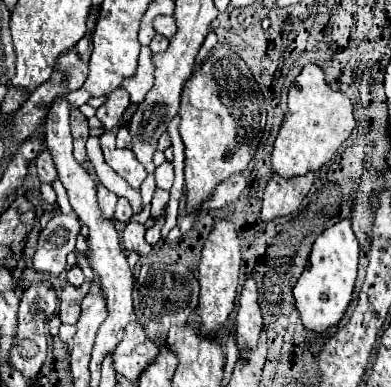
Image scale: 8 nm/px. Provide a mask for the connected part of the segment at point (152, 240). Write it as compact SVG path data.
M164 211L162 219L159 219L158 222L155 223L153 227L146 230L145 240L149 244L155 245L161 239L161 229L164 224L165 217L166 217L166 211Z

